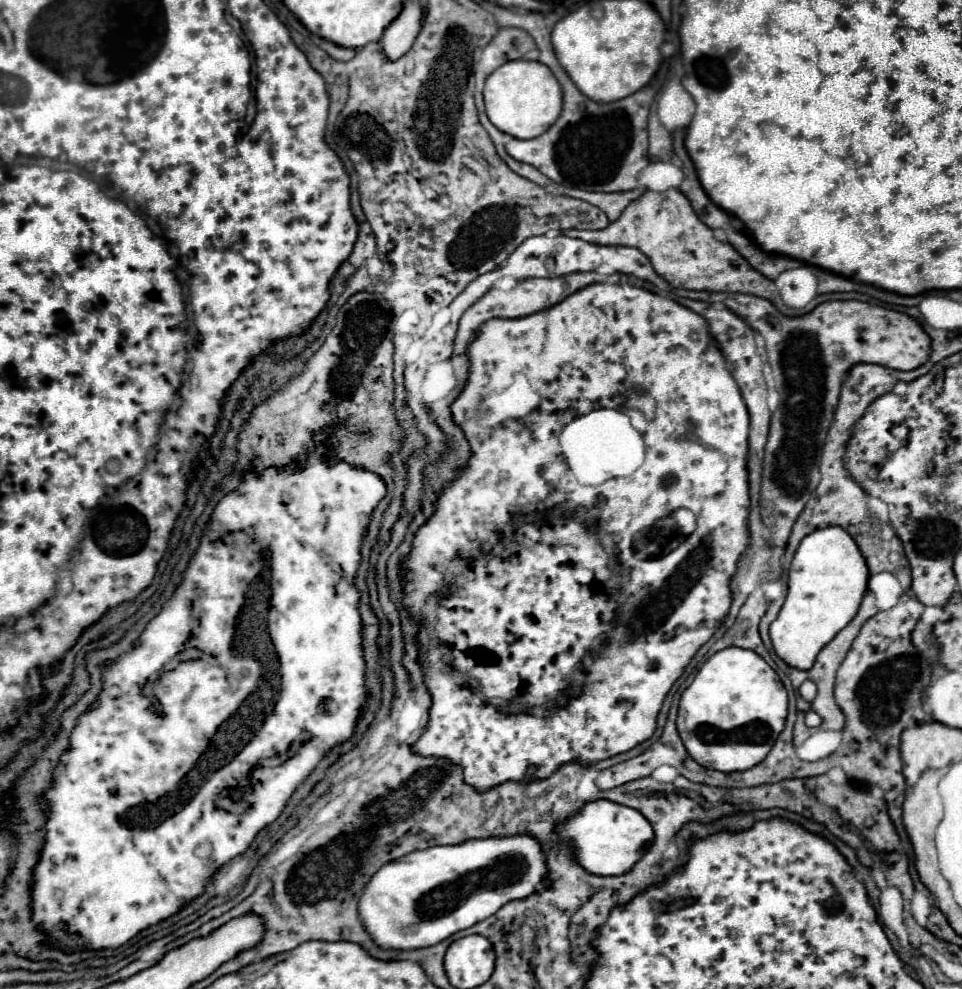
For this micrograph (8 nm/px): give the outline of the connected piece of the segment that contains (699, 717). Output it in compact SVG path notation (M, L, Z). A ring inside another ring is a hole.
M725 648L713 654L697 672L693 684L683 692L677 716L677 730L687 752L703 768L719 772L745 772L765 760L769 748L777 742L787 720L787 692L775 670L753 650Z

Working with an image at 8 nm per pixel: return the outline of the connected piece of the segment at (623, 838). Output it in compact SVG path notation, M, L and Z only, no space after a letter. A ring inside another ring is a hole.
M609 800L585 804L583 810L577 812L569 824L559 826L557 832L573 840L581 866L597 876L623 876L641 860L643 846L653 842L653 826L641 812Z

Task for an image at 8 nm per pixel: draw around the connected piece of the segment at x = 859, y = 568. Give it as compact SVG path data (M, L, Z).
M825 526L825 528L819 528L817 532L805 536L805 540L801 540L801 544L795 552L795 558L791 562L789 592L787 592L785 604L783 604L777 620L769 628L769 636L773 642L775 654L793 668L809 670L815 662L817 652L825 644L829 644L835 638L835 634L839 630L843 630L855 618L859 604L863 600L863 594L867 592L867 580L869 580L869 572L867 572L865 558L861 556L861 550L857 548L855 540L843 528Z

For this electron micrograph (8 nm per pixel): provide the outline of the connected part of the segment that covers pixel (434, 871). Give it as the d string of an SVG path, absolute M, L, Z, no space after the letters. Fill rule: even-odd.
M529 834L467 840L407 854L375 872L359 900L359 916L383 948L413 950L439 944L451 934L493 916L507 902L545 892L551 884L547 856Z

